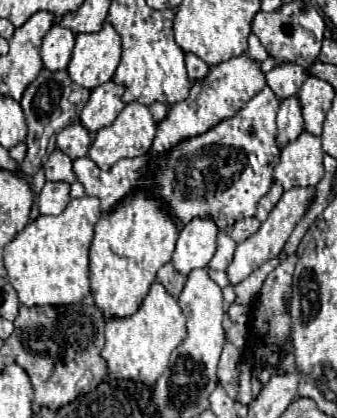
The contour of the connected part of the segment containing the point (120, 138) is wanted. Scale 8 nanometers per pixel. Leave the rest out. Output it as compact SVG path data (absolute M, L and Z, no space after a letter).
M133 101L133 103L125 105L125 109L117 115L117 119L115 119L111 125L107 125L107 127L103 127L103 129L97 131L95 141L93 141L91 149L89 149L89 157L97 163L99 169L107 171L107 169L111 169L119 159L145 155L145 153L149 153L149 149L151 149L151 141L153 141L153 137L155 137L155 129L157 129L157 123L153 121L149 109L147 109L145 105Z

